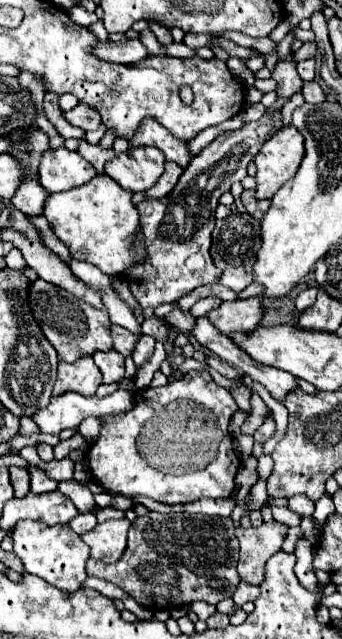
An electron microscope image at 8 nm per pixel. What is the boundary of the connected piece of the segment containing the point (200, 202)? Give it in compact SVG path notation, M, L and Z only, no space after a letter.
M279 112L271 120L261 118L249 122L241 130L219 134L191 160L169 196L161 200L147 198L137 206L141 222L139 234L145 238L147 260L131 266L123 278L141 308L157 308L163 302L177 302L199 284L215 282L219 278L221 272L209 254L211 232L215 228L215 208L221 194L229 192L233 182L247 176L247 164L277 130L281 130Z

